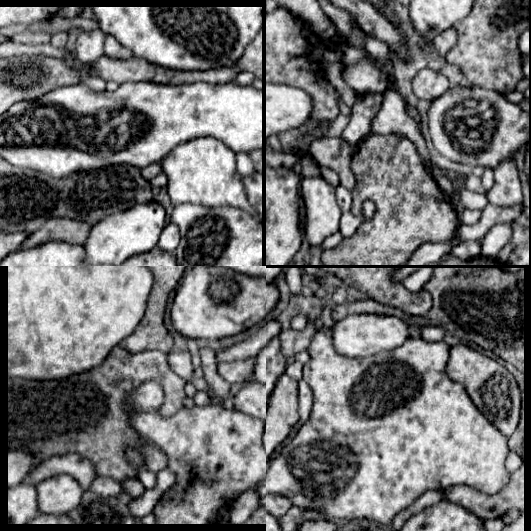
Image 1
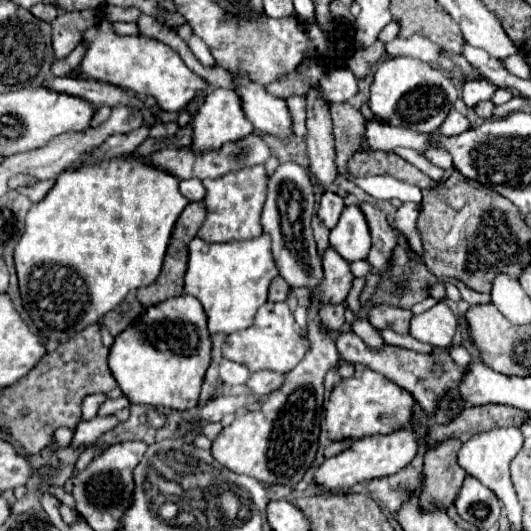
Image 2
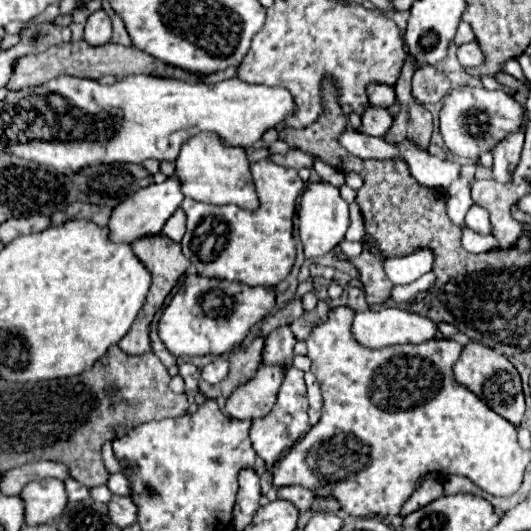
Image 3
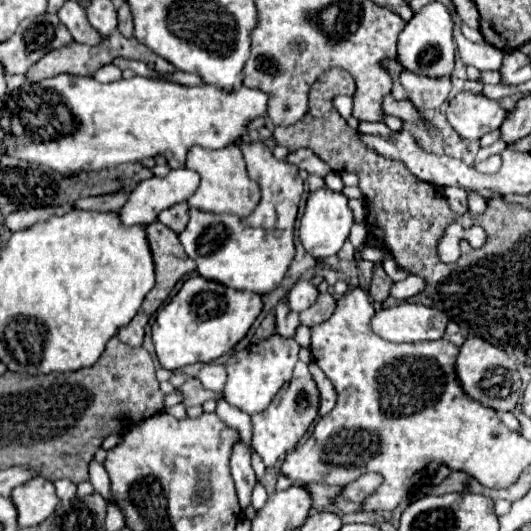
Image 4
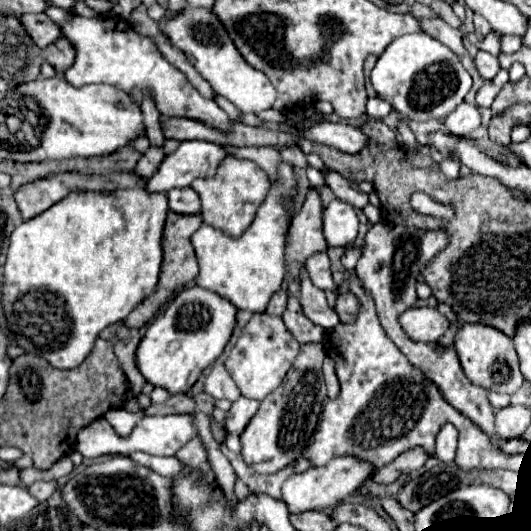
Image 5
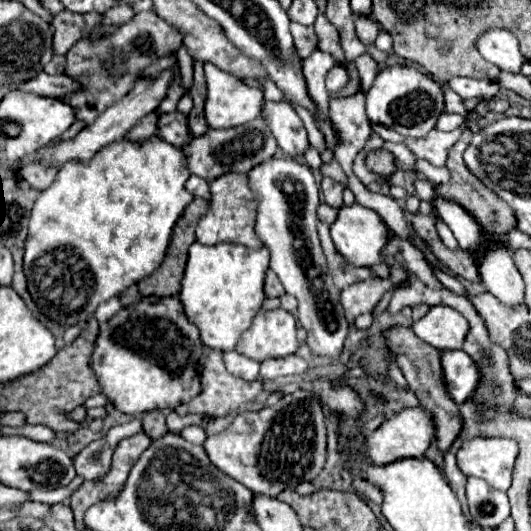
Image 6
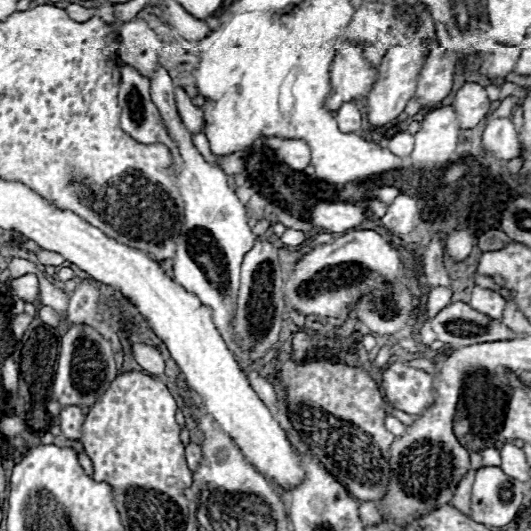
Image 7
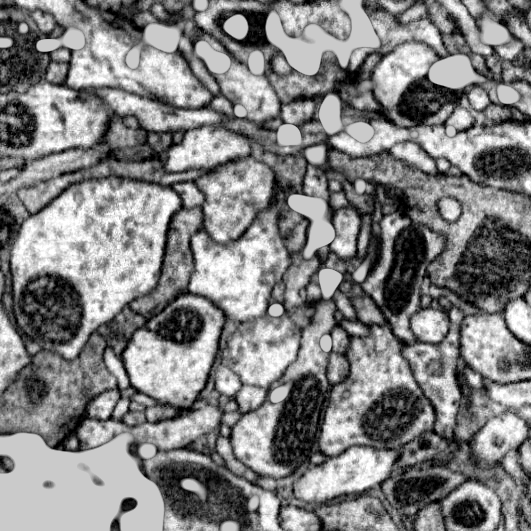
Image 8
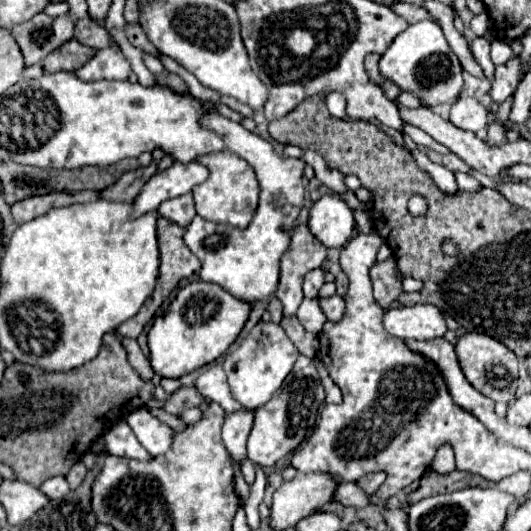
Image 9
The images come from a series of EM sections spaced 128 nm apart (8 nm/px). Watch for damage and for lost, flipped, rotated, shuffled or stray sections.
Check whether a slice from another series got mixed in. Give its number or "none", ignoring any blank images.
7

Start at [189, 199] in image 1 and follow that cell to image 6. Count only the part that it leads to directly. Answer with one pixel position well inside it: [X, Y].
[231, 220]

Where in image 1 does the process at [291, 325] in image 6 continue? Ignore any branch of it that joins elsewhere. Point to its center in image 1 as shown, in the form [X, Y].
[255, 399]

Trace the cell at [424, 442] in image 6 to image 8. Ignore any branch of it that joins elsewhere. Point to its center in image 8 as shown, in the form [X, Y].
[361, 468]

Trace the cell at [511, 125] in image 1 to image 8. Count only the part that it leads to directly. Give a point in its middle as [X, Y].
[461, 120]

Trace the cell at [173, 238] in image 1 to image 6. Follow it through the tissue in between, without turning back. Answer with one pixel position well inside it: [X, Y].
[197, 186]

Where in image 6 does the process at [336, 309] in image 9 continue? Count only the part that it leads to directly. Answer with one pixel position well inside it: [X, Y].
[421, 362]

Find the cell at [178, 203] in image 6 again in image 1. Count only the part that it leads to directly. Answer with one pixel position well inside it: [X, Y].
[52, 311]

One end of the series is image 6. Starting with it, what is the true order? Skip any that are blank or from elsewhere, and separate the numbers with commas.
6, 2, 8, 5, 9, 4, 3, 1

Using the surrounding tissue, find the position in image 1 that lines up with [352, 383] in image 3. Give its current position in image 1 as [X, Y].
[344, 385]

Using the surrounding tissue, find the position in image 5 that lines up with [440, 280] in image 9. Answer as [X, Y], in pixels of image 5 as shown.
[440, 280]

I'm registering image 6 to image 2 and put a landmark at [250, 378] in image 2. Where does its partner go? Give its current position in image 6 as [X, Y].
[250, 378]

